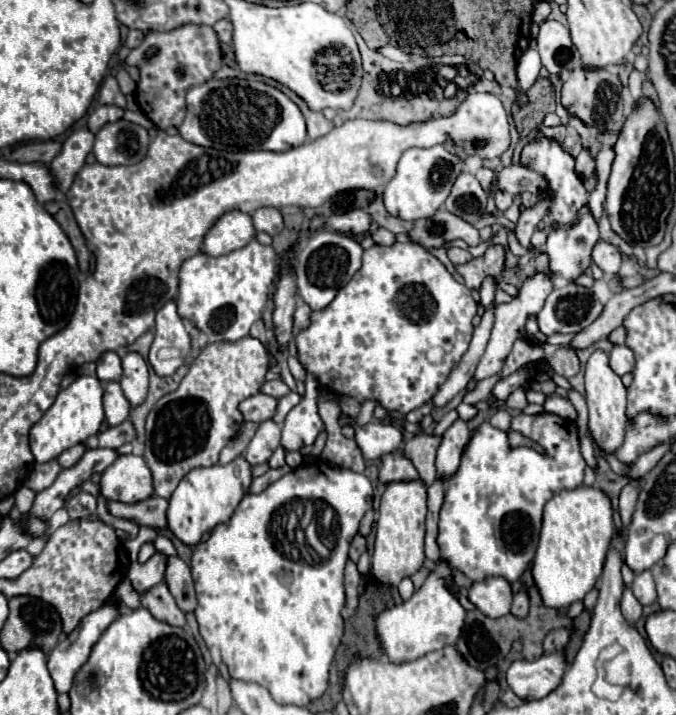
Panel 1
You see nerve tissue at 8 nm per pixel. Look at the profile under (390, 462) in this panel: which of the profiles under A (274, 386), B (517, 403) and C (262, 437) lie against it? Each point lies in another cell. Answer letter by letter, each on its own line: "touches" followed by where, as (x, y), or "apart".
A: apart
B: apart
C: apart

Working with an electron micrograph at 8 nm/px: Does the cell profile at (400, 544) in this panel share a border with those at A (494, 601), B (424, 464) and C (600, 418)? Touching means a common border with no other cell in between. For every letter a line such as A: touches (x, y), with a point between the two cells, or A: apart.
A: apart
B: touches (422, 481)
C: apart

